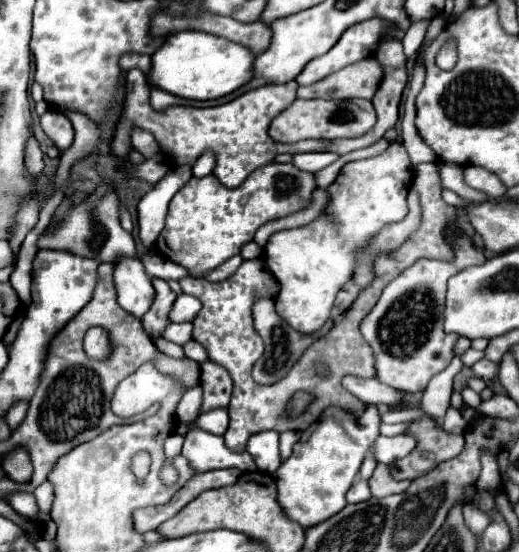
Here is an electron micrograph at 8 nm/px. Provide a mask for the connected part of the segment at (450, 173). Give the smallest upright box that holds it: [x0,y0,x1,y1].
[437,162,487,202]

